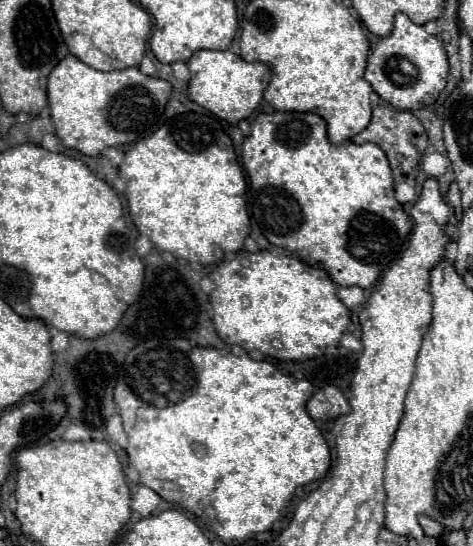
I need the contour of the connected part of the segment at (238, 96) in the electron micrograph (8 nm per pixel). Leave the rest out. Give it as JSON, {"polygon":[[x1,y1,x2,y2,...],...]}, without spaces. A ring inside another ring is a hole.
{"polygon":[[201,49,193,53,187,65,191,71,189,99,231,125,237,125,241,119,247,119,257,109,265,85,271,81,271,69,265,63,245,61,231,51]]}

